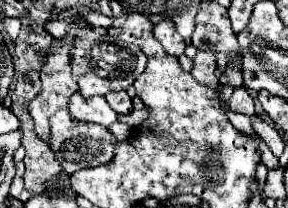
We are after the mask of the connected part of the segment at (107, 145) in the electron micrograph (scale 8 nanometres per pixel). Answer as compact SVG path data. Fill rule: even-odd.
M59 111L55 113L55 117L51 117L51 149L55 151L57 161L61 163L61 167L71 175L79 169L87 169L87 167L97 167L103 165L107 161L111 161L111 157L115 155L115 145L119 143L117 137L103 125L95 125L95 123L81 123L81 121L73 121L71 113Z

